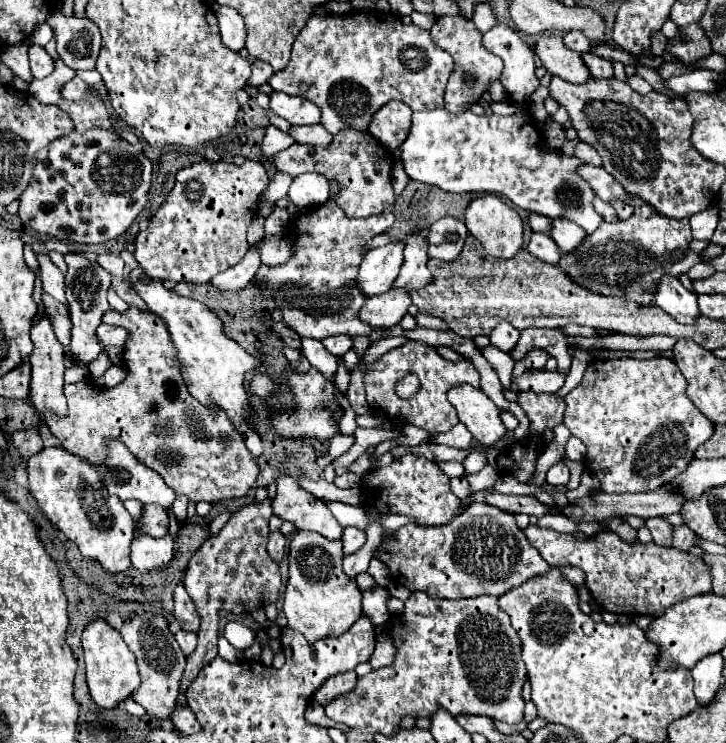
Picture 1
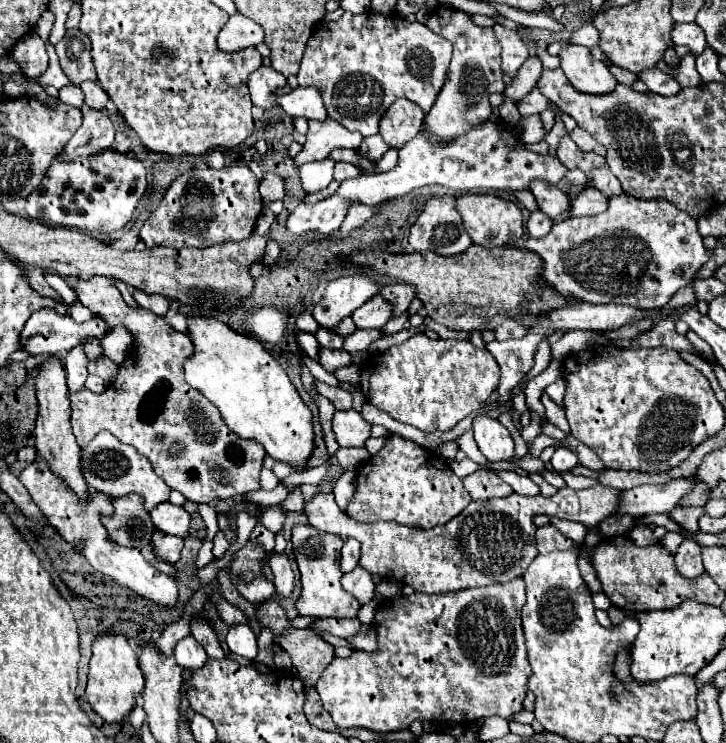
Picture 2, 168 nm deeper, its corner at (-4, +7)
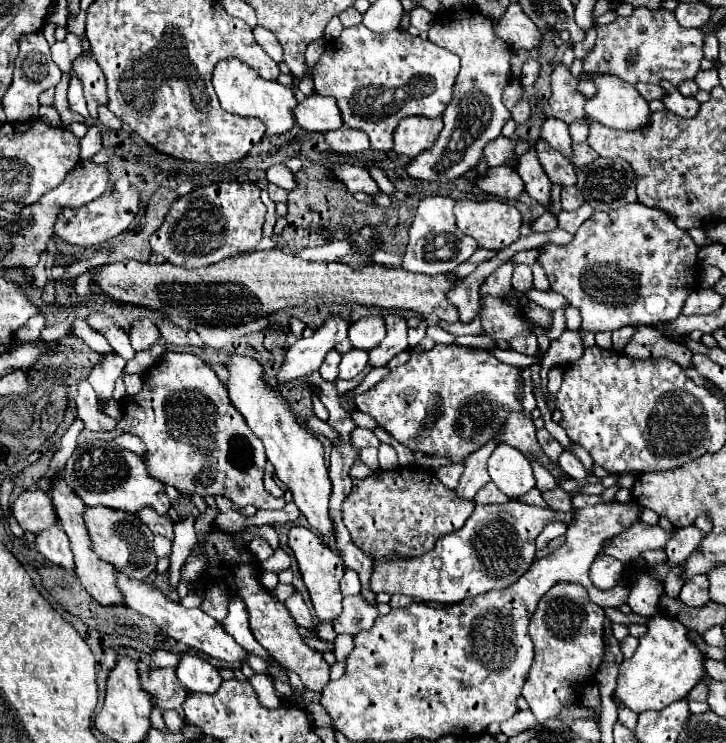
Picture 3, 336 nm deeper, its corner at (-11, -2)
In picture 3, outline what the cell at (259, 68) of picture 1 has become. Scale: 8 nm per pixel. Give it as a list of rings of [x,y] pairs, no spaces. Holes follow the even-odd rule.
[[[231,57],[219,61],[219,65],[213,71],[213,87],[217,91],[217,97],[225,111],[243,115],[243,117],[257,117],[265,123],[267,135],[281,135],[289,131],[295,125],[293,109],[297,105],[295,101],[295,83],[293,85],[281,85],[279,81],[267,81],[259,77],[251,67],[247,67],[243,61]]]

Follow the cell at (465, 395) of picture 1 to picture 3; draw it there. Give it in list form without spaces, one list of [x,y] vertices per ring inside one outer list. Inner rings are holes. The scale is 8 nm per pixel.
[[[501,443],[489,457],[489,475],[491,481],[507,493],[511,499],[517,499],[525,491],[535,487],[535,477],[529,461],[519,449]]]

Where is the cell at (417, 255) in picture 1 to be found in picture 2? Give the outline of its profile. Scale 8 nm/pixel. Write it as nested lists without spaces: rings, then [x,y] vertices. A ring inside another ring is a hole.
[[[388,284],[380,290],[380,296],[392,306],[392,316],[400,316],[408,310],[412,298],[416,296],[416,288],[412,284]]]

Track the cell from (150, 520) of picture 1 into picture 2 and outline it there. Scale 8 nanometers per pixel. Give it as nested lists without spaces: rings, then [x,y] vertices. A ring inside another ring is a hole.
[[[126,494],[124,498],[112,500],[112,516],[102,518],[104,528],[108,530],[108,538],[112,538],[112,542],[138,548],[138,540],[152,534],[154,524],[140,500],[142,498],[138,494]]]

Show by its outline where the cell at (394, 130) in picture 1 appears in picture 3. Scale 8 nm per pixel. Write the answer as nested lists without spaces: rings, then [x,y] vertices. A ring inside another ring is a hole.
[[[429,117],[401,119],[393,131],[393,141],[395,141],[393,151],[397,155],[413,159],[421,151],[431,147],[441,129],[443,129],[441,119],[429,119]]]

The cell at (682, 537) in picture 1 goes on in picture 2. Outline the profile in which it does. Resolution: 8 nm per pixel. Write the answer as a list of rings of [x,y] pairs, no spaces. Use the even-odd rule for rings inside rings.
[[[684,540],[680,544],[678,554],[674,556],[674,562],[676,562],[678,572],[688,580],[694,580],[704,572],[702,558],[700,558],[700,546],[692,540]]]

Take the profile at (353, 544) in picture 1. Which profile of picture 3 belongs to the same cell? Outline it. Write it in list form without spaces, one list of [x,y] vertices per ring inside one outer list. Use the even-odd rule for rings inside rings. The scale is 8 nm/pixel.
[[[345,569],[345,575],[341,579],[341,591],[343,591],[343,595],[355,595],[361,591],[361,581],[359,581],[357,571]]]

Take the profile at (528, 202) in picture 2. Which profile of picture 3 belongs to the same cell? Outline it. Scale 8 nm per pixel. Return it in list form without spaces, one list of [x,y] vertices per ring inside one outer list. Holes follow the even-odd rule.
[[[507,165],[491,167],[491,175],[487,175],[483,183],[477,183],[477,187],[481,187],[485,193],[491,193],[491,195],[497,195],[499,199],[509,199],[509,201],[519,201],[525,191],[523,179],[517,175],[517,171],[513,171]]]

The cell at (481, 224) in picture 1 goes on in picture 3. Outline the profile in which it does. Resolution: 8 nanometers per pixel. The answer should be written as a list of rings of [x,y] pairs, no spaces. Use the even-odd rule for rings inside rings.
[[[457,201],[457,227],[471,235],[481,249],[505,249],[519,239],[521,215],[513,203],[505,201]]]

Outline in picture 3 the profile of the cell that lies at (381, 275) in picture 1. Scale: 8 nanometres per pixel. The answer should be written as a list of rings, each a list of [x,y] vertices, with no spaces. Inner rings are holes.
[[[339,313],[329,315],[319,329],[315,329],[313,337],[309,339],[297,339],[291,343],[285,363],[281,365],[281,371],[277,375],[279,381],[299,379],[307,377],[313,371],[317,371],[325,359],[325,353],[333,349],[337,343],[347,339],[349,321],[343,319]]]

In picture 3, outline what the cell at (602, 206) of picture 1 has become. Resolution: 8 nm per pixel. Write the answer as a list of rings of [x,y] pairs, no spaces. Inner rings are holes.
[[[587,203],[581,205],[581,207],[575,209],[575,211],[561,211],[561,213],[557,215],[559,229],[565,229],[565,231],[569,231],[569,233],[575,233],[593,213],[595,213],[593,207],[587,205]]]

